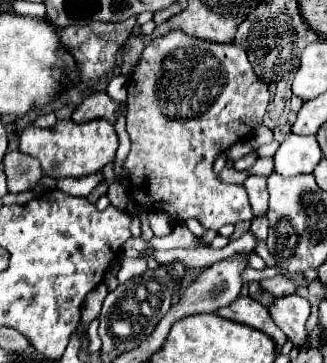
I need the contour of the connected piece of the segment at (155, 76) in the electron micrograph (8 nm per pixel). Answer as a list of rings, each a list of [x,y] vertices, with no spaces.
[[[174,30],[174,32],[170,32],[166,36],[160,36],[160,38],[152,38],[146,44],[144,54],[140,56],[140,62],[134,66],[134,70],[132,70],[130,78],[128,78],[128,126],[126,128],[128,128],[128,134],[130,134],[132,148],[130,148],[128,156],[126,156],[122,168],[126,172],[126,182],[130,184],[128,192],[134,198],[134,202],[144,210],[162,210],[168,216],[172,216],[176,222],[186,222],[190,218],[196,218],[196,220],[200,220],[204,224],[204,228],[212,228],[212,230],[220,230],[224,224],[236,224],[236,222],[242,222],[242,220],[252,220],[252,208],[250,208],[248,194],[246,194],[244,186],[222,182],[214,174],[212,164],[214,164],[216,156],[220,156],[224,150],[228,150],[236,140],[252,134],[254,128],[262,124],[262,116],[266,112],[268,100],[270,100],[268,88],[256,78],[256,74],[254,74],[254,70],[252,70],[252,66],[250,66],[250,62],[246,58],[244,48],[240,48],[236,44],[214,44],[214,42],[190,38],[180,30]]]

